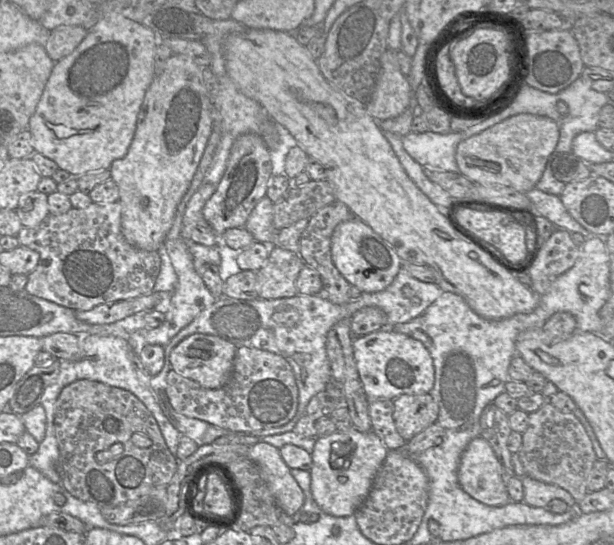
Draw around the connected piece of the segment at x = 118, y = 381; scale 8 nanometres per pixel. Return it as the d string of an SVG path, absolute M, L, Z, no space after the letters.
M84 335L79 337L82 359L76 361L59 360L60 372L58 377L48 386L42 397L41 406L46 414L46 427L48 424L54 425L56 401L63 388L77 380L88 379L127 390L141 400L157 421L169 450L176 455L181 434L164 415L152 391L139 381L134 369L135 353L129 342L122 337L113 335Z

